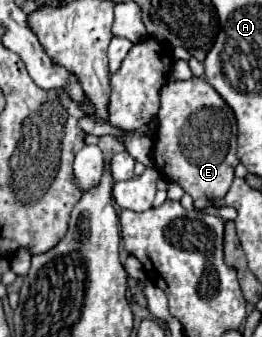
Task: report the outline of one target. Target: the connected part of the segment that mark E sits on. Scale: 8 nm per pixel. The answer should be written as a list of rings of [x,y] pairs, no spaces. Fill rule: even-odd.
[[[189,78],[189,80],[169,80],[161,90],[161,106],[157,112],[159,126],[153,142],[153,166],[159,174],[163,174],[169,182],[179,184],[191,198],[195,210],[205,210],[215,206],[217,200],[223,198],[233,182],[233,170],[239,164],[237,158],[237,126],[233,110],[219,98],[215,88],[205,78]]]

